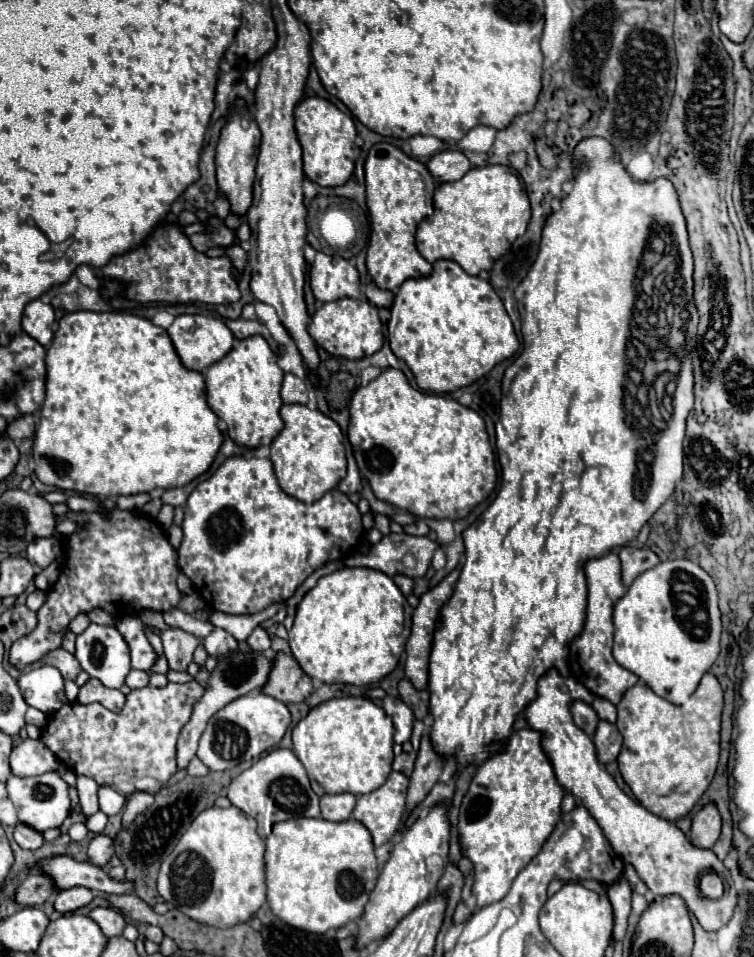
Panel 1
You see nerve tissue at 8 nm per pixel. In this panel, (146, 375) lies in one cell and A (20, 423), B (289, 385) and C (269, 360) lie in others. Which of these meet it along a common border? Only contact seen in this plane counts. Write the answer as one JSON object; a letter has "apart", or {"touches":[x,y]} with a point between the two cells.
{"A":{"touches":[34,428]},"B":"apart","C":{"touches":[207,401]}}

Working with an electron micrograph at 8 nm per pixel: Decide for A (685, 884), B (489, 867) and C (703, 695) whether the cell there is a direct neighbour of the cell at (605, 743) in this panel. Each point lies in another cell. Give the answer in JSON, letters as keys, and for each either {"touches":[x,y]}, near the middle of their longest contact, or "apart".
{"A":{"touches":[596,753]},"B":"apart","C":{"touches":[622,739]}}

